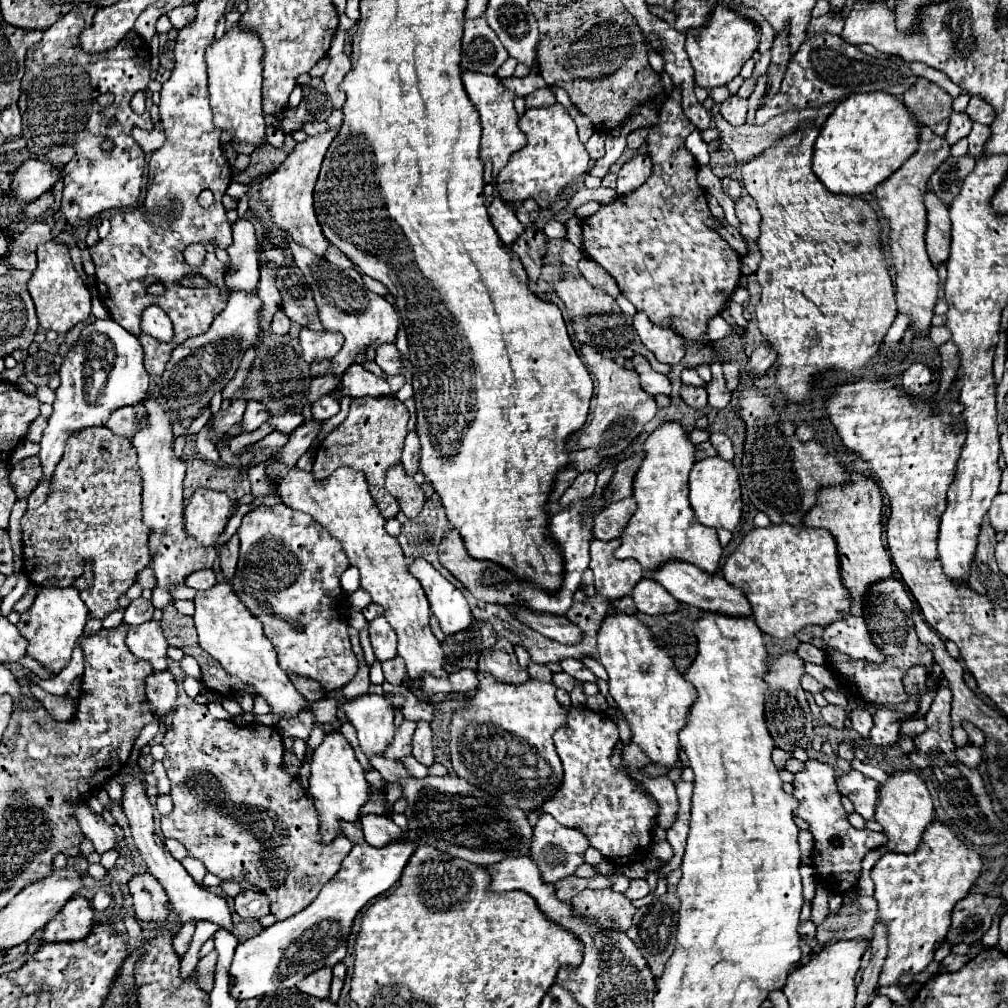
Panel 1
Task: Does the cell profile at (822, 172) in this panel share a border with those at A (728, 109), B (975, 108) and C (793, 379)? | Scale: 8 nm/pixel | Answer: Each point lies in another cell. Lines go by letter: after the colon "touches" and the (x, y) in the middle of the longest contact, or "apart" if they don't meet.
A: apart
B: apart
C: touches (819, 179)

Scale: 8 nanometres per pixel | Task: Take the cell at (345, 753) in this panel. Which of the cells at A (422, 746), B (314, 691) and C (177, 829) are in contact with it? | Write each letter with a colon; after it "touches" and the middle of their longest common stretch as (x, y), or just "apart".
A: apart
B: apart
C: touches (318, 822)

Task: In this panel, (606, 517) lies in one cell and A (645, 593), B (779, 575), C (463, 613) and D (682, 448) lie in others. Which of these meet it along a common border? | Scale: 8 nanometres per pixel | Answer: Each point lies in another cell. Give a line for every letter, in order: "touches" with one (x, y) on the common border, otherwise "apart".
A: apart
B: apart
C: apart
D: touches (630, 516)

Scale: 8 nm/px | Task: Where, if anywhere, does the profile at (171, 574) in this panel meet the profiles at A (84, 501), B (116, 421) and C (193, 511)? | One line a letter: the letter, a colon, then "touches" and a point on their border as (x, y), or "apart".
A: touches (141, 501)
B: touches (137, 430)
C: touches (192, 535)

